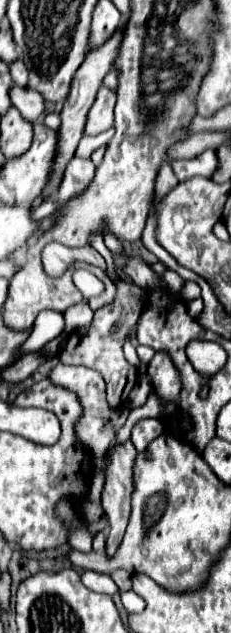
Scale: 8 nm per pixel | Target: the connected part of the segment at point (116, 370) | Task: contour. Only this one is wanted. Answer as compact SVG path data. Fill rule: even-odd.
M117 281L115 285L117 285L115 301L111 305L105 305L103 309L95 311L95 317L89 327L83 327L83 329L71 333L71 337L67 339L67 343L61 351L61 363L97 369L107 383L107 401L113 407L119 407L123 403L123 391L127 385L129 371L135 371L135 367L129 365L127 359L123 357L123 341L125 341L125 335L129 333L129 329L133 329L133 325L137 323L147 295L143 293L141 287L129 285L125 281Z

